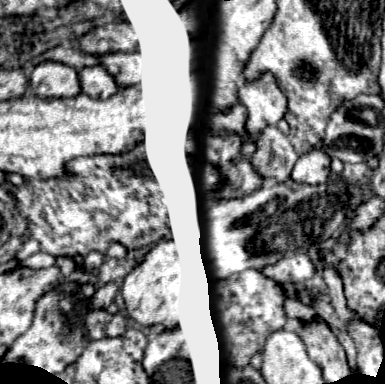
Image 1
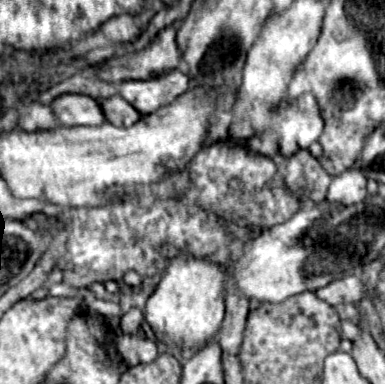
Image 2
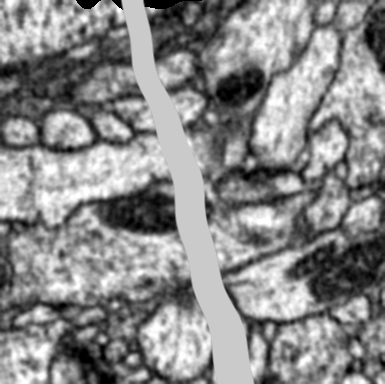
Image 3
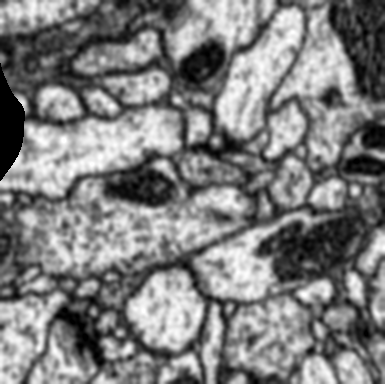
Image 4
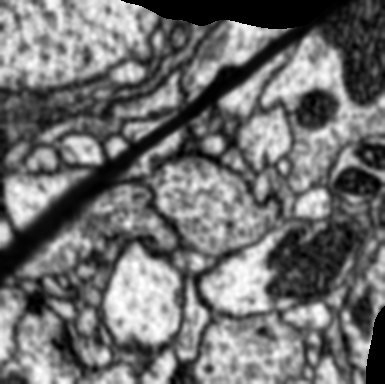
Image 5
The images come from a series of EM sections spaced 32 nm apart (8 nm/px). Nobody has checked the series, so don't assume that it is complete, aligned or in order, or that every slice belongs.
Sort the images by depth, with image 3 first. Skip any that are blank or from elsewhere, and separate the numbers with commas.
3, 4, 1, 2, 5

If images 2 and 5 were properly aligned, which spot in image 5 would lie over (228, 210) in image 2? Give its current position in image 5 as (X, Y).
(191, 220)

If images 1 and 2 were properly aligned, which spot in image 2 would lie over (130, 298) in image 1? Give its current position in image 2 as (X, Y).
(155, 326)

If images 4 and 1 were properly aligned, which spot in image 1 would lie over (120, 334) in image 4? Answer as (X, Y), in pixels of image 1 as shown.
(112, 312)

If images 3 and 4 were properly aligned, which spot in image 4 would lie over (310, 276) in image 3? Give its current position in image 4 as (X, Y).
(273, 256)

